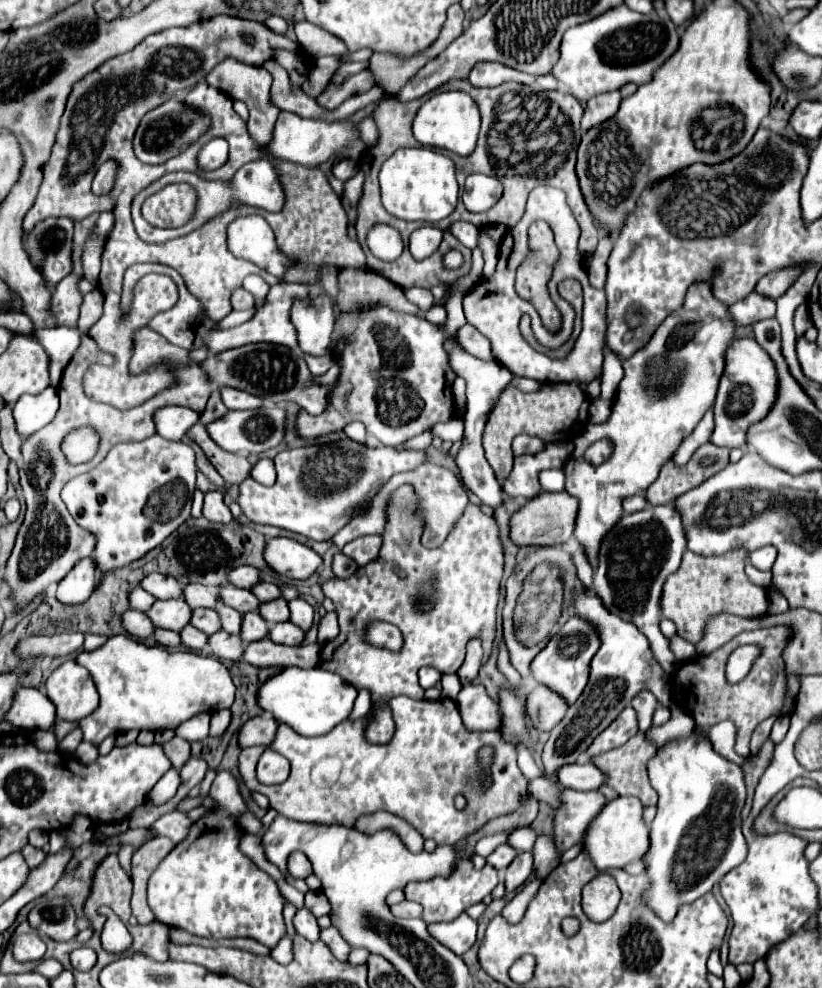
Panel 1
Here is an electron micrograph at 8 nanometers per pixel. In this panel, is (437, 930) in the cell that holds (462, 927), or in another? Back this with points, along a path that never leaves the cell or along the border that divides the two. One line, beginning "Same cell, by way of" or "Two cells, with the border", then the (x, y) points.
Same cell, by way of (449, 931)

